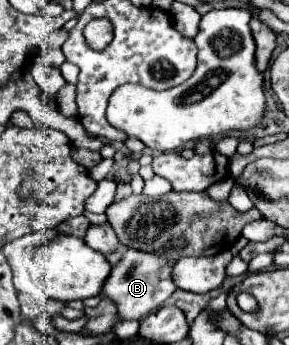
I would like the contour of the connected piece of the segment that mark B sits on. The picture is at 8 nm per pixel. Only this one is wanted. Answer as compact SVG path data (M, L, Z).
M128 248L122 260L112 268L112 274L108 276L102 290L102 294L116 304L118 320L142 320L152 310L162 306L176 290L170 278L170 270L172 270L172 264L168 262L166 254L146 254L146 252Z

